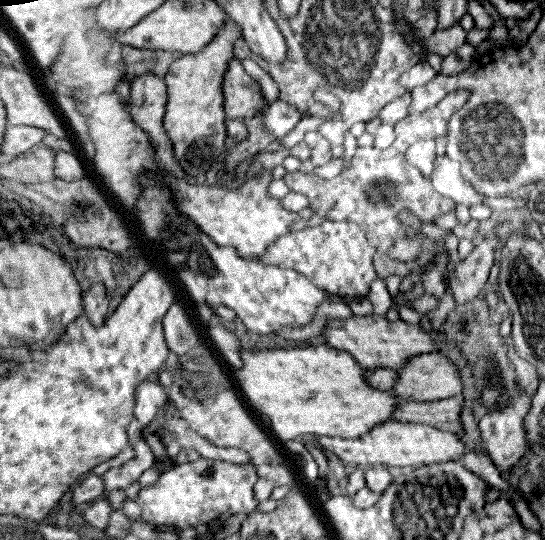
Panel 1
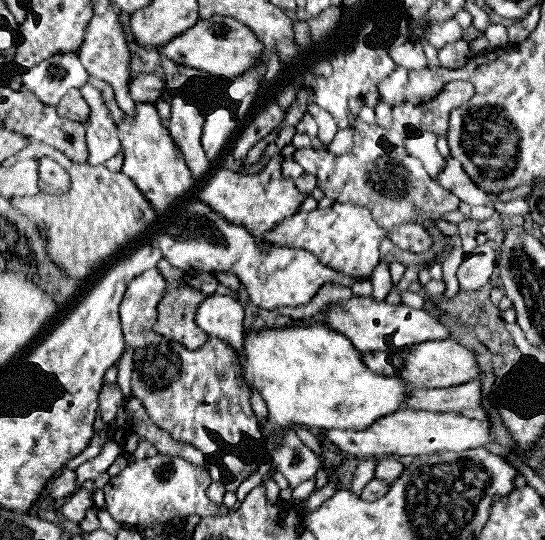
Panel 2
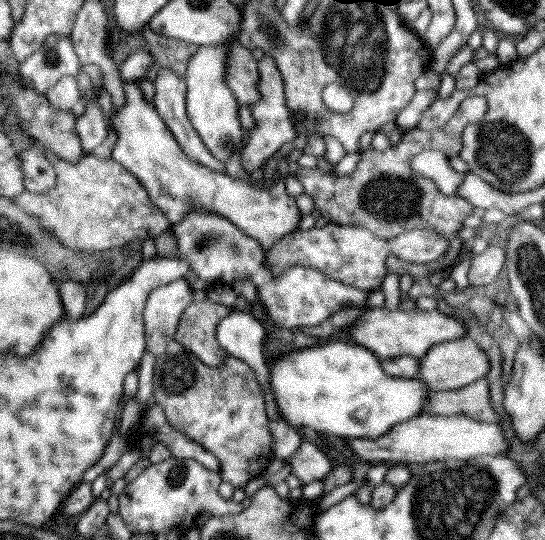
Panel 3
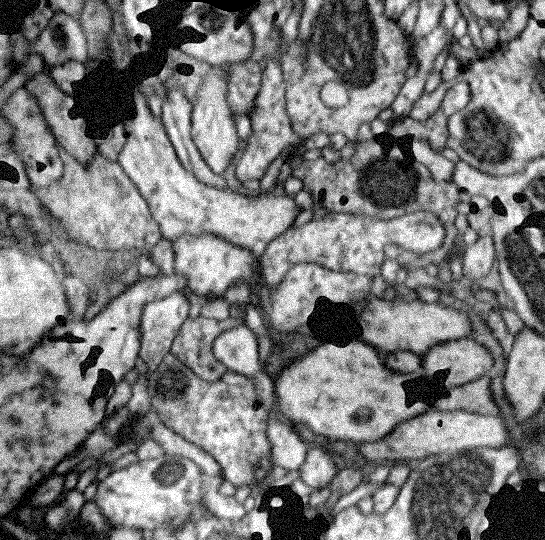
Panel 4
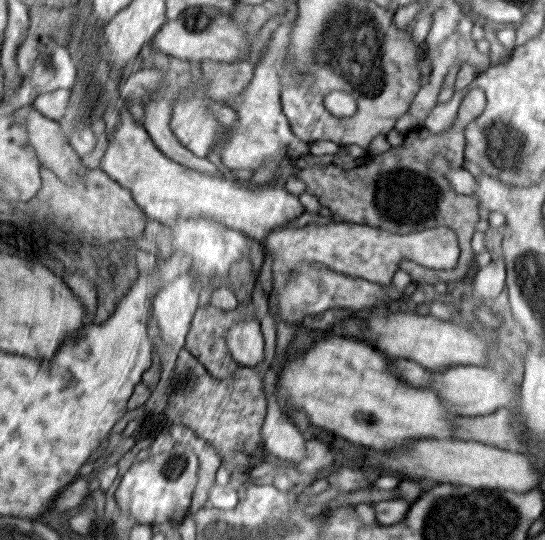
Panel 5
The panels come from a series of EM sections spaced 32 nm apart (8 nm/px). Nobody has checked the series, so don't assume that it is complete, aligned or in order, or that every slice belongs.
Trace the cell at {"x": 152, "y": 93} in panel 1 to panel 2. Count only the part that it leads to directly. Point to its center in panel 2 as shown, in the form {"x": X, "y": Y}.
{"x": 187, "y": 114}

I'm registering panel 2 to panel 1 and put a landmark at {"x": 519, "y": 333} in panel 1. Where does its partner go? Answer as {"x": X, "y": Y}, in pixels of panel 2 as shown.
{"x": 526, "y": 323}

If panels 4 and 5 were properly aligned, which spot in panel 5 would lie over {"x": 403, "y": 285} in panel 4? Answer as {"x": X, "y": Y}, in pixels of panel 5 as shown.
{"x": 411, "y": 297}

